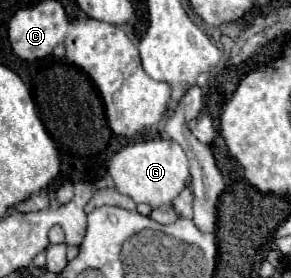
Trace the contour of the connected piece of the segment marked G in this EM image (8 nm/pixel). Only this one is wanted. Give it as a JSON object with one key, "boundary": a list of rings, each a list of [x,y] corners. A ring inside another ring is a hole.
{"boundary":[[[146,140],[118,150],[108,162],[108,174],[120,194],[130,196],[134,202],[146,202],[160,208],[164,204],[172,204],[172,200],[182,192],[190,178],[190,166],[184,150],[174,140]]]}

